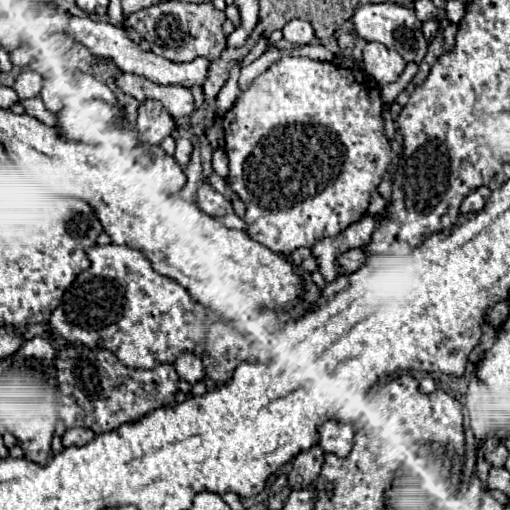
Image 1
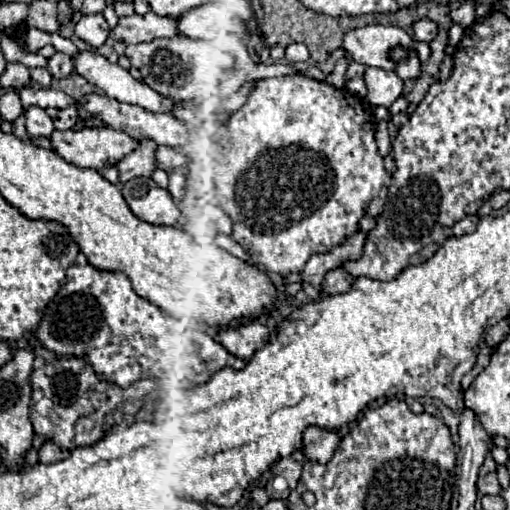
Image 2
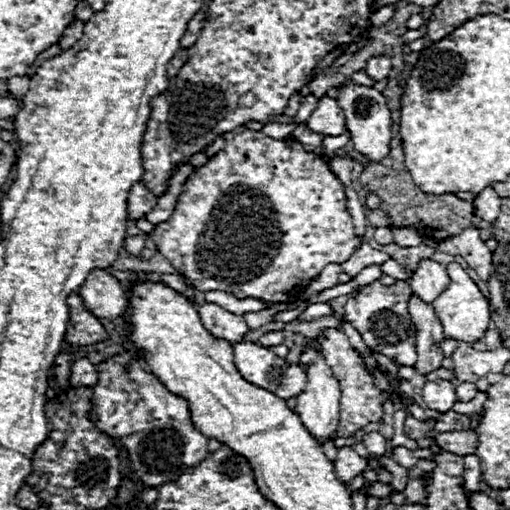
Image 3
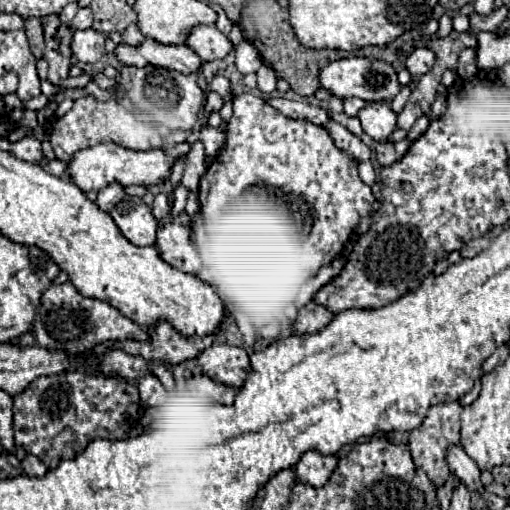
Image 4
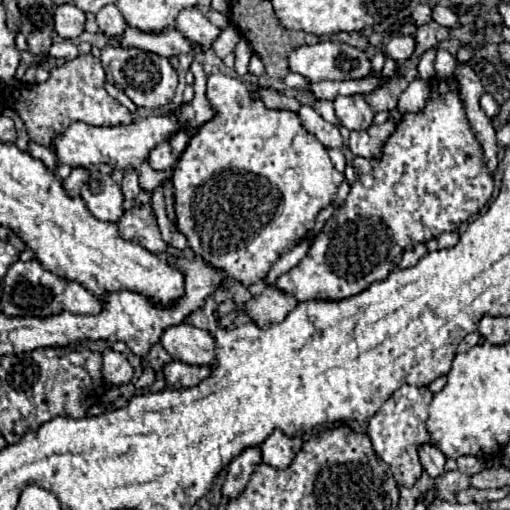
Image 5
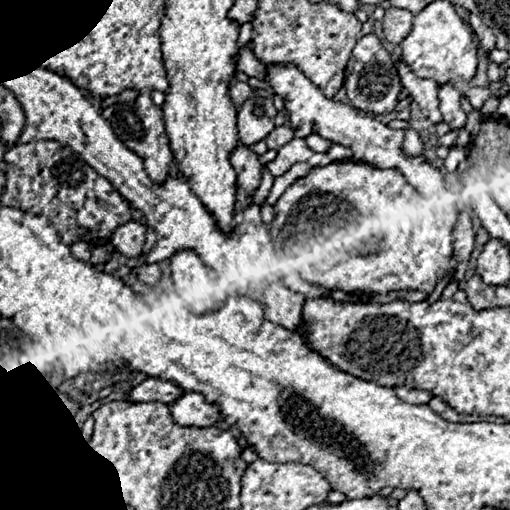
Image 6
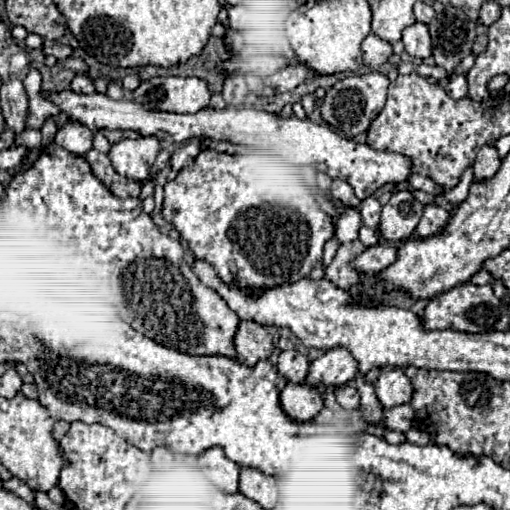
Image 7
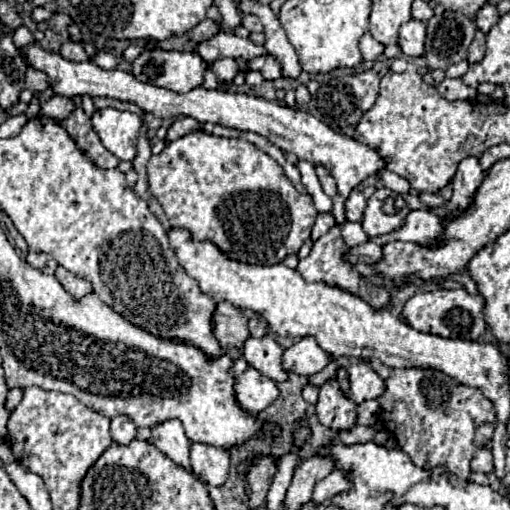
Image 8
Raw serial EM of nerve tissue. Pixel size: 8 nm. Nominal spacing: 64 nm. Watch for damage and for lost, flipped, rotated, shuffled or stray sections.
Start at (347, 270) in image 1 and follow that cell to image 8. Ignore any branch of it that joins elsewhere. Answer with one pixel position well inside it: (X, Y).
(230, 328)

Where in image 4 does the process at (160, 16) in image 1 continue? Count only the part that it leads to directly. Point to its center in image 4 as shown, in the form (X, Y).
(173, 100)

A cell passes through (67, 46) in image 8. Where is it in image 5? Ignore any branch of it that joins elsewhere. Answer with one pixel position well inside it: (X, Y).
(400, 48)

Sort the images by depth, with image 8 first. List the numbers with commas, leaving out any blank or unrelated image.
8, 7, 6, 5, 4, 3, 2, 1

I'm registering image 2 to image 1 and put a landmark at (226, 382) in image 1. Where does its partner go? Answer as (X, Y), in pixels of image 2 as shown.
(204, 388)

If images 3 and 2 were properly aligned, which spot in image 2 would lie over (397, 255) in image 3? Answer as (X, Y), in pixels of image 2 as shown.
(236, 36)

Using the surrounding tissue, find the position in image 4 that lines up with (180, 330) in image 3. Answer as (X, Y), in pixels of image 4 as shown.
(183, 294)

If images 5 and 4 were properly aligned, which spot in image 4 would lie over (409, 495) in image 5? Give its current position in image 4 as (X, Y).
(448, 507)

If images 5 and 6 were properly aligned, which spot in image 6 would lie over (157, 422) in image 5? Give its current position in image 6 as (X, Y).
(114, 309)

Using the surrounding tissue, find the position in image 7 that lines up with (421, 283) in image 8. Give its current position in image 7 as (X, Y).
(447, 282)

